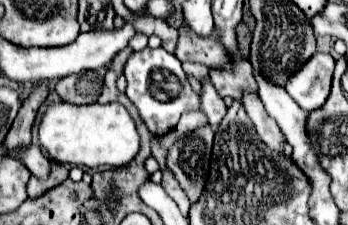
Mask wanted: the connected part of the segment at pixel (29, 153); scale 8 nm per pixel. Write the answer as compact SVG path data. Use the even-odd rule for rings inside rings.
M30 144L28 150L24 152L24 156L26 156L24 158L26 168L30 170L32 176L36 176L36 178L42 180L42 176L46 176L46 172L50 172L50 158L40 150L40 146Z

